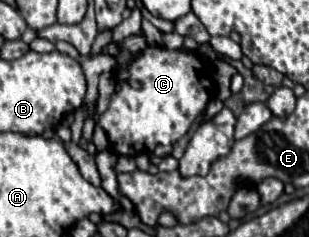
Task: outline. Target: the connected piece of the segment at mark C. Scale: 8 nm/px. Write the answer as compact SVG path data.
M148 45L129 65L129 73L141 87L133 89L131 85L121 83L113 93L107 111L99 117L99 125L107 133L111 149L125 157L153 153L157 145L173 145L179 141L207 107L213 93L207 65L195 53L181 49L171 51L164 46Z

